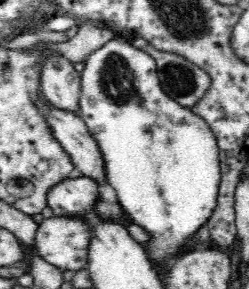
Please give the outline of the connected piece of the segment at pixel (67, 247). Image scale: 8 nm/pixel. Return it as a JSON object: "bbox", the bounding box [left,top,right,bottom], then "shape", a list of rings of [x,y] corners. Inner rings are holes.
{"bbox":[32,215,93,271],"shape":[[[60,215],[44,220],[37,227],[35,243],[32,245],[37,249],[42,259],[59,267],[63,271],[80,271],[87,269],[89,264],[89,247],[93,238],[89,217],[78,217],[77,215]]]}

